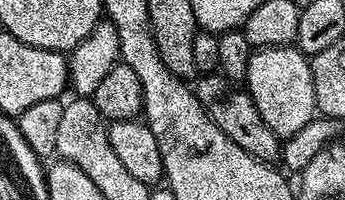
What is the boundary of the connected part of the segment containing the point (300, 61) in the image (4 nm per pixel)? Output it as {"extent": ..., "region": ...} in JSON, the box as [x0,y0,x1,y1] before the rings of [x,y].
{"extent":[245,47,316,138],"region":[[[298,47],[260,48],[252,51],[245,91],[253,98],[253,106],[257,106],[261,118],[265,118],[265,126],[269,126],[269,130],[281,138],[297,134],[297,130],[309,126],[309,122],[316,119],[311,61]]]}

